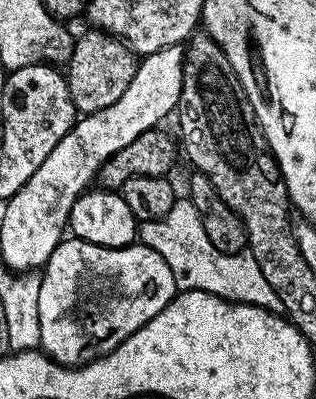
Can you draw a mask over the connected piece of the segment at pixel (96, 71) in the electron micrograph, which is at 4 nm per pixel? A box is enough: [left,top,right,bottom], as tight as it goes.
[67,28,138,115]

